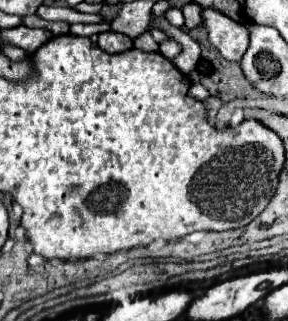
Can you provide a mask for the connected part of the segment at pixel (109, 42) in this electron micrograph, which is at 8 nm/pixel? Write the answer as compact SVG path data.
M110 30L110 32L100 34L98 46L100 46L104 52L110 52L110 54L126 52L128 48L132 48L132 38L126 36L126 34L120 34L120 32L112 32L112 30Z

